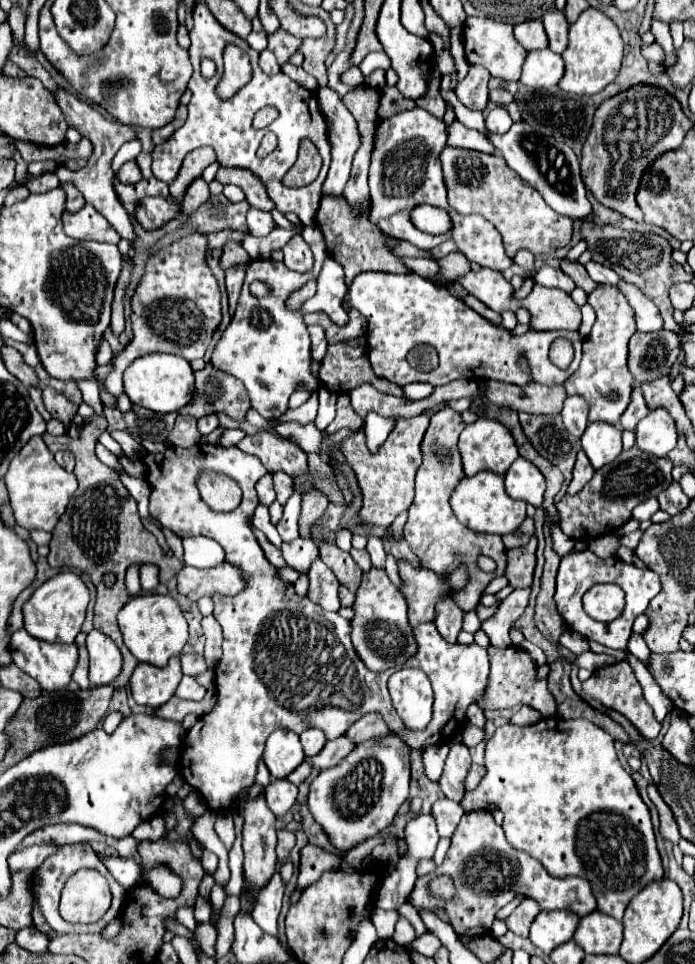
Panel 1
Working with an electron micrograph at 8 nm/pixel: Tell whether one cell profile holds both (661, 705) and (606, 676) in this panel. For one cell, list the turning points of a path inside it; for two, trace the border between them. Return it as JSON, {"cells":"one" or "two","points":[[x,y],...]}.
{"cells":"two","points":[[627,660],[631,667],[633,667],[637,681],[641,684],[645,701],[653,708],[655,717],[662,722]]}

